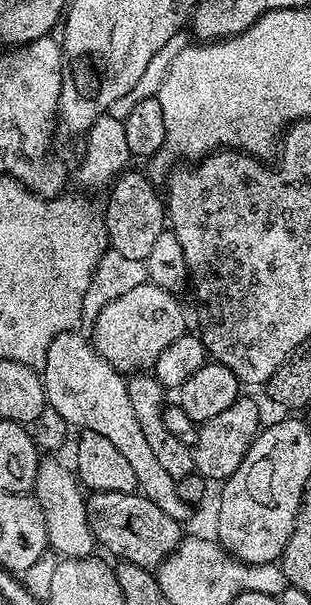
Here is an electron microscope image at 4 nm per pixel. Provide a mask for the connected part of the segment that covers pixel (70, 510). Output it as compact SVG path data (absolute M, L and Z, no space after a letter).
M38 460L31 493L37 498L45 516L49 549L61 559L90 556L94 552L95 542L91 527L87 523L87 497L81 482L77 480L76 472L70 466L68 469L57 461Z

